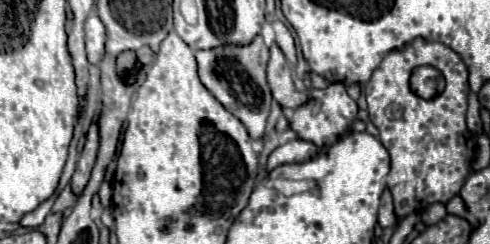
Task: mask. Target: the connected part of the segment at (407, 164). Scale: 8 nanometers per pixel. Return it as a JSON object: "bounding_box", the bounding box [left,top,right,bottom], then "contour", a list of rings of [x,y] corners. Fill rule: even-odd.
{"bounding_box":[366,37,474,223],"contour":[[[416,37],[402,49],[390,51],[366,83],[370,121],[378,127],[382,145],[388,149],[392,159],[386,185],[394,197],[396,223],[432,203],[450,201],[458,195],[462,183],[470,175],[474,145],[466,143],[470,139],[470,131],[466,127],[468,91],[468,71],[460,55],[444,43],[432,43],[422,37]],[[414,65],[432,65],[442,71],[446,87],[438,97],[422,99],[412,93],[408,79]]]}

